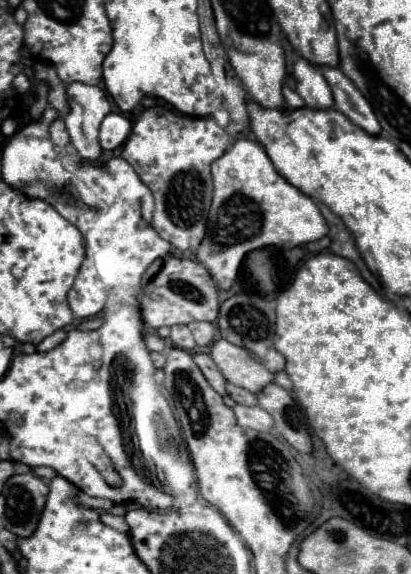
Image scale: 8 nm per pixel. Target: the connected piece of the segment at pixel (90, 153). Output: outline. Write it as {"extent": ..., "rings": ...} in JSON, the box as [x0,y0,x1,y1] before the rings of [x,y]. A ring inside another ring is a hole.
{"extent":[64,82,112,162],"rings":[[[72,82],[66,94],[70,102],[70,112],[64,122],[72,138],[72,146],[84,160],[96,162],[102,156],[102,148],[98,144],[98,130],[104,116],[112,110],[110,100],[102,88],[82,82]]]}

